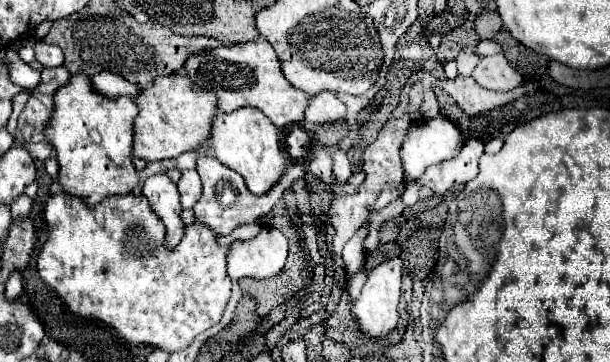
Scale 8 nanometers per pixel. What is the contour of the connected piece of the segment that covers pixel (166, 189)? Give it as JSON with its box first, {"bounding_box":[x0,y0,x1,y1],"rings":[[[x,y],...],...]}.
{"bounding_box":[142,173,184,247],"rings":[[[164,173],[152,175],[144,181],[142,193],[168,229],[166,245],[176,247],[184,235],[184,223],[180,219],[182,207],[180,207],[180,195],[178,195],[176,185]]]}

